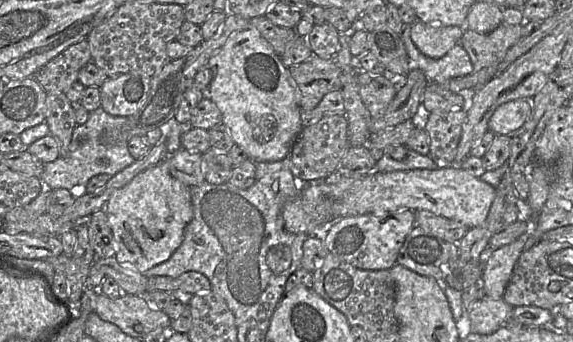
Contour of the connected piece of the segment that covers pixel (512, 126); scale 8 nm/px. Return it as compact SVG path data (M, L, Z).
M518 99L503 103L490 117L488 131L496 135L510 136L525 123L531 111L530 100Z

